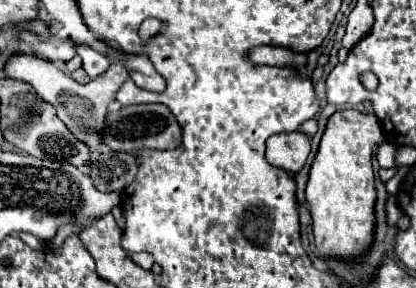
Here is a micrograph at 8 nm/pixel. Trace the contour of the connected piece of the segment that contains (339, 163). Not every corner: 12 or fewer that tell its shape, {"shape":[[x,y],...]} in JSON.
{"shape":[[375,115],[329,117],[305,189],[321,257],[371,245]]}

